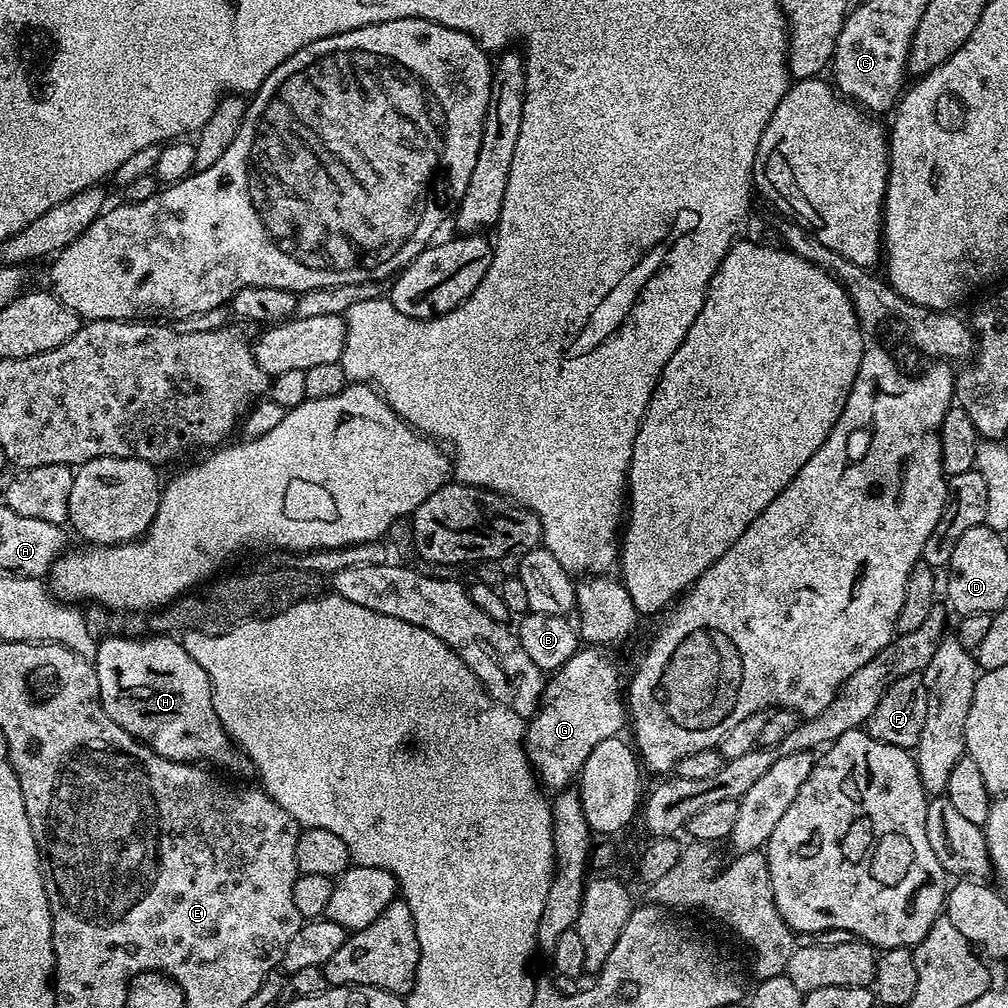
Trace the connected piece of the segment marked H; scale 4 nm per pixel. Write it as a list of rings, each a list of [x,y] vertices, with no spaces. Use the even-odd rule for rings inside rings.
[[[148,634],[145,640],[135,640],[132,636],[101,639],[94,667],[106,714],[110,714],[122,730],[154,749],[162,758],[183,764],[217,764],[232,772],[249,767],[247,756],[229,740],[228,732],[214,710],[206,670],[190,658],[179,639],[168,634]]]

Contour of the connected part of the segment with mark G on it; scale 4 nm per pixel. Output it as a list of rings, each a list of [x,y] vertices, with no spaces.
[[[584,646],[575,652],[572,657],[559,669],[553,671],[551,675],[547,677],[544,685],[544,692],[540,696],[540,707],[537,708],[536,713],[530,717],[527,721],[524,729],[524,747],[528,753],[528,763],[532,766],[532,771],[539,783],[543,785],[545,789],[554,788],[553,790],[567,789],[569,785],[573,783],[579,777],[582,766],[586,762],[586,758],[590,758],[591,752],[594,751],[594,746],[598,746],[598,742],[606,742],[606,738],[611,736],[620,736],[622,730],[620,727],[625,727],[626,724],[626,696],[622,691],[622,684],[620,688],[620,672],[616,669],[615,664],[611,658],[608,657],[607,651],[601,650],[596,646]]]

